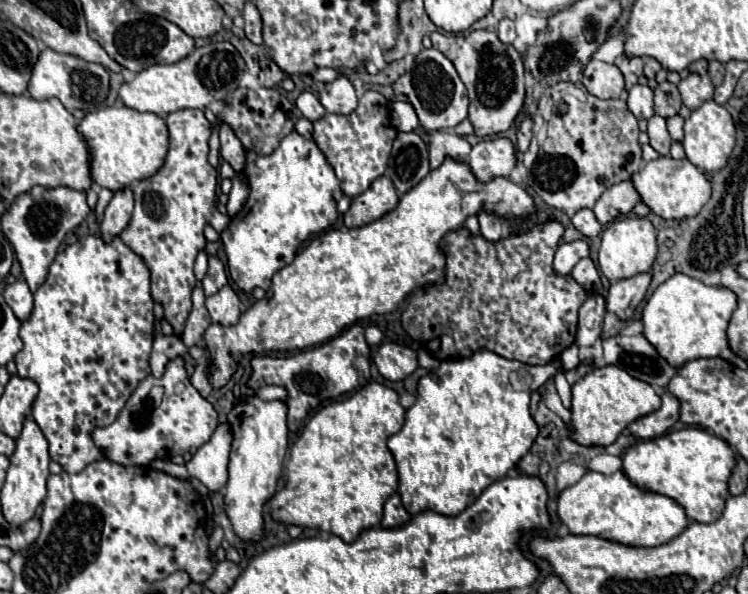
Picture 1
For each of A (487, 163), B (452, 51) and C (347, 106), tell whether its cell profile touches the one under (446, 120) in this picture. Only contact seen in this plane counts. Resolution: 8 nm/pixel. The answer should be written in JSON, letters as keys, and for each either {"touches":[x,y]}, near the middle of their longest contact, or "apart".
{"A":"apart","B":{"touches":[458,76]},"C":"apart"}

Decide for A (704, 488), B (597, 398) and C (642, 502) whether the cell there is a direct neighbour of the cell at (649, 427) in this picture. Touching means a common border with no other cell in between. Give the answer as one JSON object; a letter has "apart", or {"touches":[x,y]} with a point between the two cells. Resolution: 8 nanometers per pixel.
{"A":{"touches":[655,436]},"B":{"touches":[646,414]},"C":"apart"}

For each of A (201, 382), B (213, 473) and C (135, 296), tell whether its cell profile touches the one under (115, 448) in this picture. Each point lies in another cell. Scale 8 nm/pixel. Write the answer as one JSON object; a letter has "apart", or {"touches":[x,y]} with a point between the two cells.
{"A":{"touches":[197,390]},"B":{"touches":[205,442]},"C":{"touches":[114,419]}}

